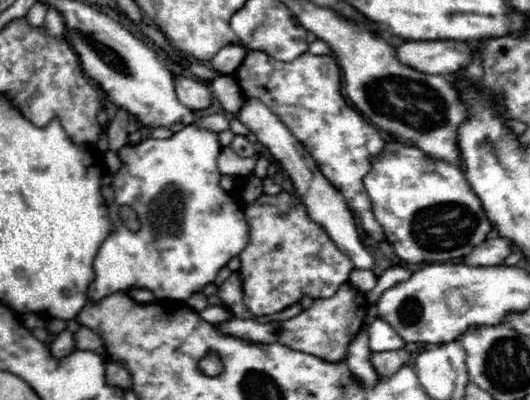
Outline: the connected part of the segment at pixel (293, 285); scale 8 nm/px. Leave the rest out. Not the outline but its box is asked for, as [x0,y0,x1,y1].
[240,192,354,316]

